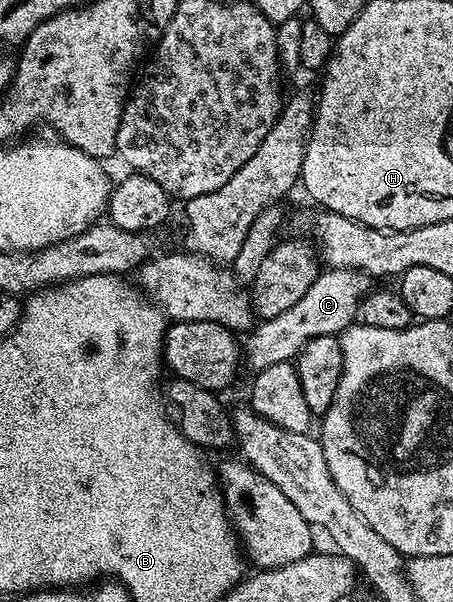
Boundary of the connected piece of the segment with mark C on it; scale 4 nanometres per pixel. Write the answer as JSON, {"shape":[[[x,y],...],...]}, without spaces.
{"shape":[[[326,269],[315,284],[303,292],[303,300],[291,304],[287,312],[279,312],[279,316],[256,323],[255,329],[248,335],[250,338],[243,342],[243,354],[248,365],[250,362],[254,371],[271,368],[271,364],[296,359],[301,349],[314,338],[337,336],[348,330],[358,321],[359,311],[371,290],[369,281],[370,275],[358,269]]]}

